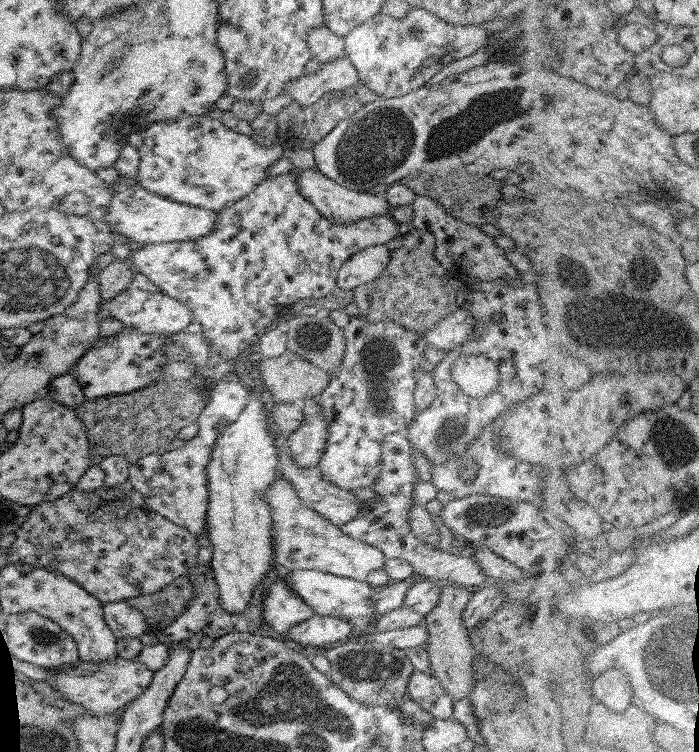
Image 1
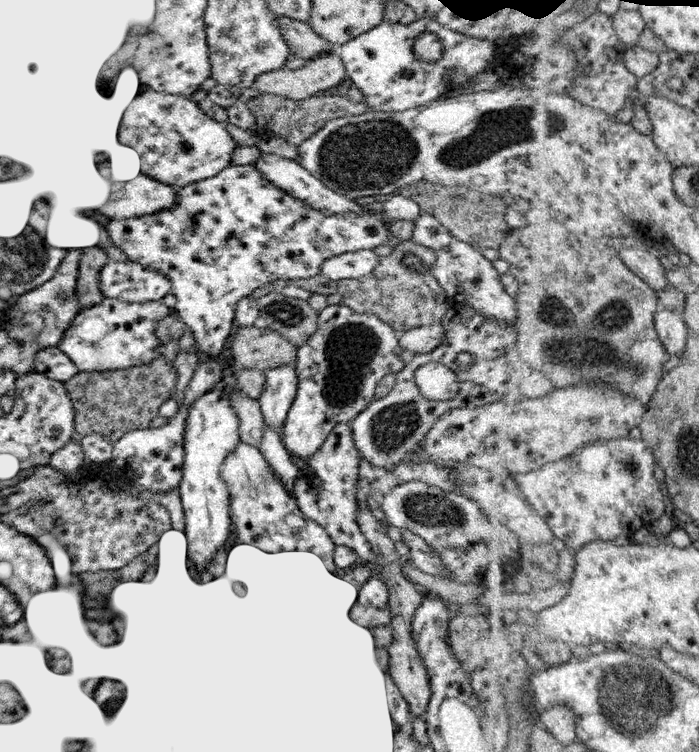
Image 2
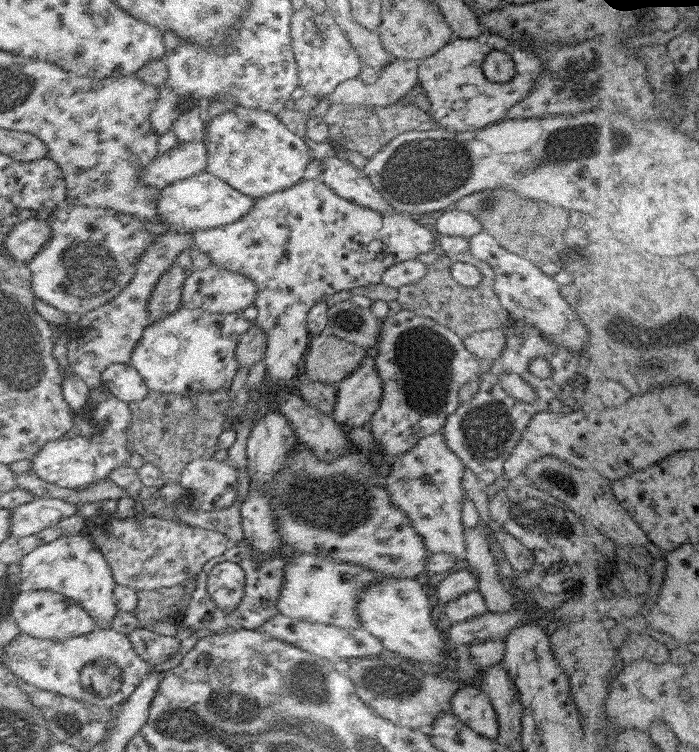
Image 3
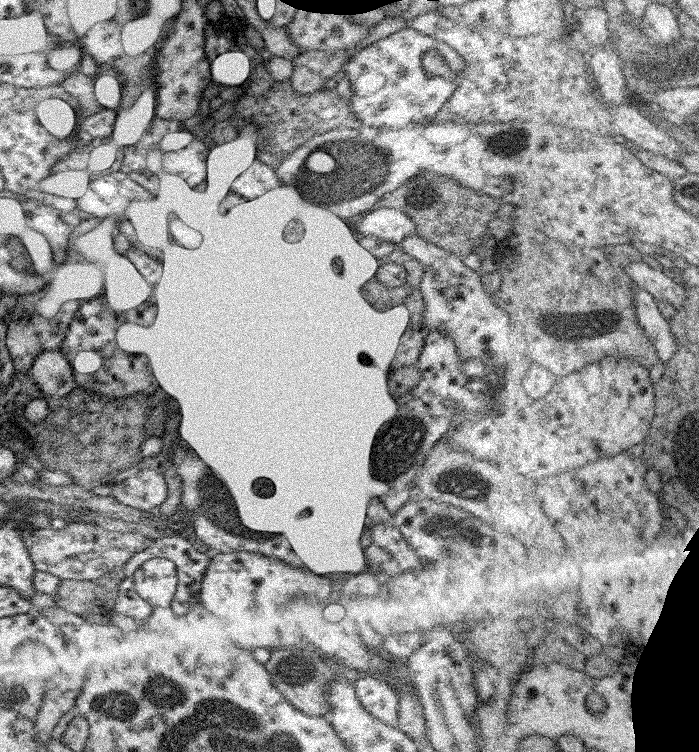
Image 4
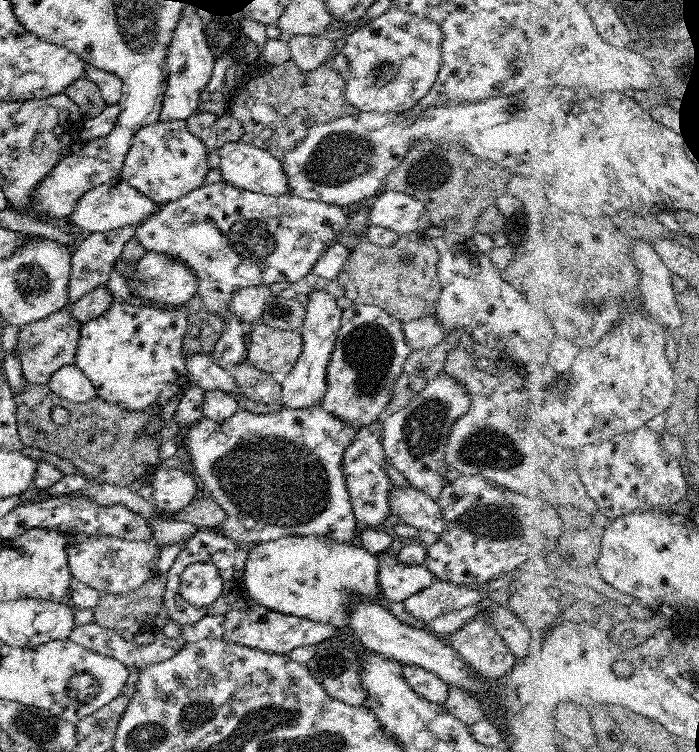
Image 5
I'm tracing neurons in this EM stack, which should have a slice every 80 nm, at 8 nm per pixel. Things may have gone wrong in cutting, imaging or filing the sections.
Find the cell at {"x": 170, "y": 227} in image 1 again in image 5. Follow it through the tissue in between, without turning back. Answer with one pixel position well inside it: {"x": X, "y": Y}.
{"x": 114, "y": 205}

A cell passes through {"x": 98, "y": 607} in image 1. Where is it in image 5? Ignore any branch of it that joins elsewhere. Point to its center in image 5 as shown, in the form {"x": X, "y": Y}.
{"x": 33, "y": 565}

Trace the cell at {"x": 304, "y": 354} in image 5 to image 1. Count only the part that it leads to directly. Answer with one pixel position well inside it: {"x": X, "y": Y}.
{"x": 307, "y": 440}

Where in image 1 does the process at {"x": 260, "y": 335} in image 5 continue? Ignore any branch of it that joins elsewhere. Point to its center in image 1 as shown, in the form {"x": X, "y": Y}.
{"x": 289, "y": 380}

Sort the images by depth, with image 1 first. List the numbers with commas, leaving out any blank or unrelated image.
1, 2, 3, 4, 5

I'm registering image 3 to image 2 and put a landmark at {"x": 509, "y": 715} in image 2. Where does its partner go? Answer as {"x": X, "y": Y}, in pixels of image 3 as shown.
{"x": 609, "y": 720}

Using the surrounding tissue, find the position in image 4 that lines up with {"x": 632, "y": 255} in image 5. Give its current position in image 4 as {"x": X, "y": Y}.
{"x": 621, "y": 284}

